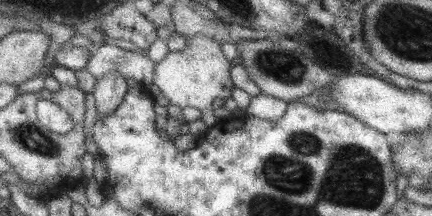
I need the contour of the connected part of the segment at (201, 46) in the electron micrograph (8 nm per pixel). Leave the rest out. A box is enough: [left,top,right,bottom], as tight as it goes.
[153,34,234,128]

